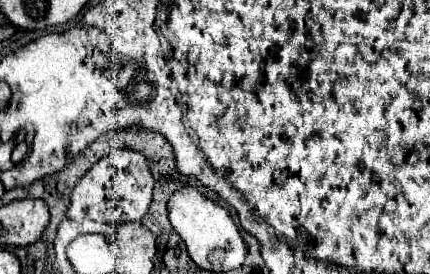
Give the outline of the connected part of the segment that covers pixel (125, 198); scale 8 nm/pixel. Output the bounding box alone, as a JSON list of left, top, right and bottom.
[68,149,154,227]

